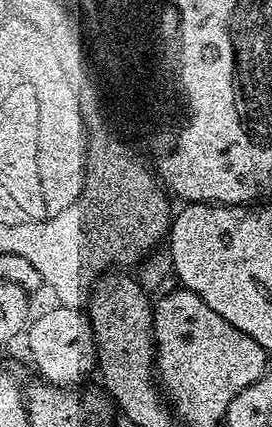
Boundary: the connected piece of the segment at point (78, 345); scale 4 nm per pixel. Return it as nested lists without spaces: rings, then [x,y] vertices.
[[[53,305],[43,315],[35,314],[29,320],[24,340],[30,346],[34,367],[41,378],[56,387],[77,388],[96,367],[94,340],[88,326],[87,316],[78,307]]]

